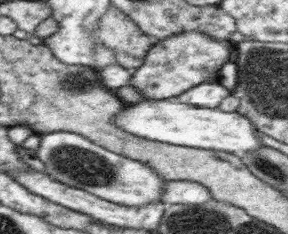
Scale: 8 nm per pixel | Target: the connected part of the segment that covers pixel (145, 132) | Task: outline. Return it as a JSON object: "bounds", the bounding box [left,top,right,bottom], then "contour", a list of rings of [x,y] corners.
{"bounds":[117,99,264,155],"contour":[[[144,99],[127,103],[126,110],[118,114],[117,124],[130,134],[146,140],[154,140],[178,146],[224,151],[241,155],[264,146],[256,137],[253,120],[238,112],[222,111],[220,108],[202,109],[180,103],[175,99]]]}

